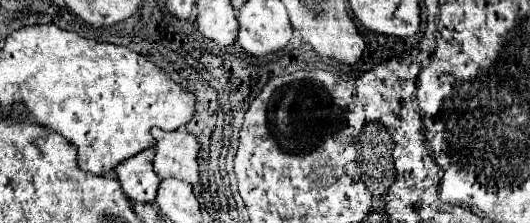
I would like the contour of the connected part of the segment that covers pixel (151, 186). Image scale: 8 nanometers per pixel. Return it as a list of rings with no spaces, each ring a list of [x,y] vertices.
[[[144,149],[114,169],[116,179],[132,201],[154,203],[154,193],[158,191],[160,179],[152,169],[152,161],[154,149]]]

